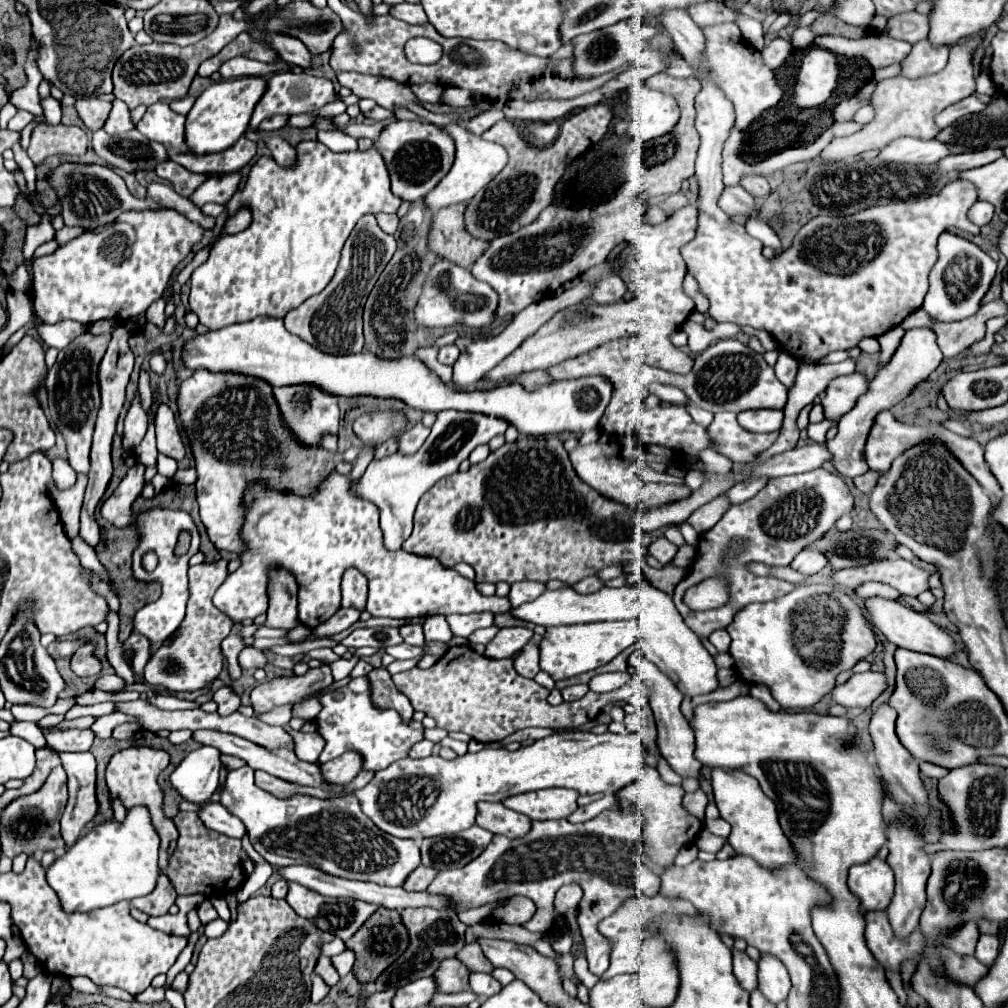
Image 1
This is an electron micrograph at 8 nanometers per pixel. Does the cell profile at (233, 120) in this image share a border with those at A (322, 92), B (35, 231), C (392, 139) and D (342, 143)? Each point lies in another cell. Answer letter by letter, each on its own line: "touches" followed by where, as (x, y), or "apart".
A: touches (256, 102)
B: apart
C: apart
D: apart

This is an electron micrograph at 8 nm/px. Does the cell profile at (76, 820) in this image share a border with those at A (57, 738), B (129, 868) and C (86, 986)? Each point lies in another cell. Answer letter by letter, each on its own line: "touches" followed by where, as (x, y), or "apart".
A: touches (73, 752)
B: touches (77, 839)
C: apart

